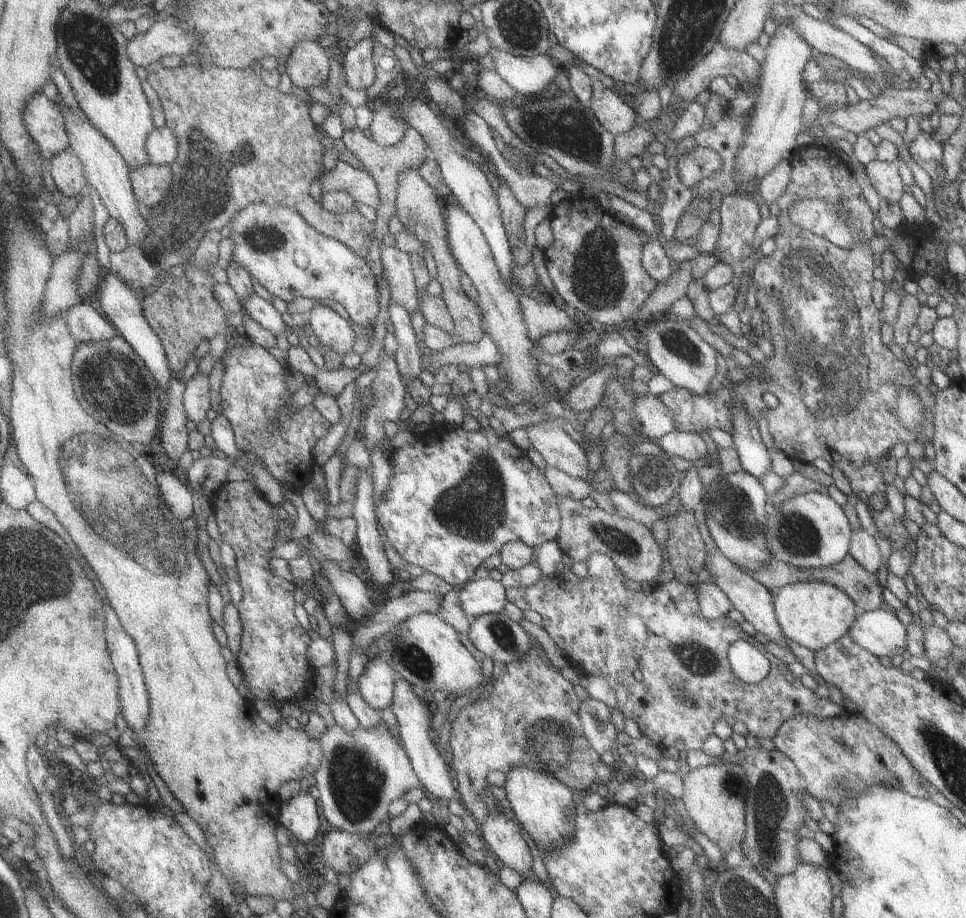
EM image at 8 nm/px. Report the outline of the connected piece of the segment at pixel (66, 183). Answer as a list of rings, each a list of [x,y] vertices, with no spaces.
[[[71,149],[57,154],[50,161],[51,174],[66,197],[80,199],[89,185],[84,162]]]

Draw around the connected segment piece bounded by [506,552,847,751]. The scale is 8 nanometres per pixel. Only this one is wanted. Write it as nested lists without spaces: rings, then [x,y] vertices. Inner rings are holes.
[[[601,552],[590,554],[585,558],[585,562],[588,567],[588,575],[578,577],[578,582],[570,582],[563,579],[562,576],[541,575],[532,586],[506,588],[506,599],[513,603],[514,606],[521,608],[523,611],[531,610],[540,615],[542,618],[540,625],[544,630],[546,630],[546,632],[548,632],[552,637],[552,640],[558,644],[558,648],[562,649],[569,665],[579,669],[581,674],[604,678],[604,680],[610,684],[610,688],[614,690],[614,694],[616,694],[616,709],[622,712],[622,716],[624,716],[625,719],[630,718],[630,720],[634,720],[634,722],[638,724],[640,732],[642,732],[646,738],[652,740],[652,742],[661,749],[664,750],[673,745],[683,747],[686,751],[701,749],[704,739],[708,738],[708,736],[713,733],[714,723],[717,720],[723,720],[731,727],[734,726],[736,722],[742,722],[742,724],[746,724],[750,736],[773,739],[774,736],[776,736],[776,731],[779,729],[779,726],[784,722],[784,720],[788,720],[788,718],[794,718],[794,716],[802,716],[802,714],[804,714],[804,716],[814,716],[814,718],[824,720],[824,718],[834,718],[847,713],[844,706],[834,703],[828,698],[820,698],[812,692],[812,690],[804,687],[804,685],[800,683],[799,677],[794,676],[789,671],[786,664],[774,657],[774,655],[772,656],[772,666],[769,673],[762,678],[760,682],[757,682],[756,684],[746,684],[746,682],[742,682],[742,680],[732,672],[730,664],[728,664],[728,648],[730,648],[732,642],[736,642],[737,640],[748,640],[748,642],[754,642],[754,640],[750,638],[752,636],[748,636],[748,633],[740,628],[740,624],[727,616],[717,619],[704,618],[704,616],[700,614],[694,585],[682,584],[674,579],[670,582],[656,585],[653,587],[652,592],[644,594],[644,590],[630,591],[626,588],[622,581],[624,574],[616,568],[616,564],[614,564],[612,558],[607,554],[604,555]],[[678,692],[684,692],[686,696],[690,696],[690,705],[685,703],[685,699],[682,698]]]

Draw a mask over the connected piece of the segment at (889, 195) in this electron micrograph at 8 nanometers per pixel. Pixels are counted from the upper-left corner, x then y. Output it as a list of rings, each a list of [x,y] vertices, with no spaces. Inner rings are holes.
[[[874,159],[865,166],[865,172],[878,196],[886,202],[898,204],[907,187],[898,175],[899,161]]]

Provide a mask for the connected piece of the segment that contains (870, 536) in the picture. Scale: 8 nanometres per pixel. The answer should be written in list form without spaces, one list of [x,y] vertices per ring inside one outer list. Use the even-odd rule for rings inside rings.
[[[858,527],[852,531],[850,539],[849,555],[866,570],[877,574],[882,565],[882,554],[876,544],[874,533],[871,529],[861,529]]]

